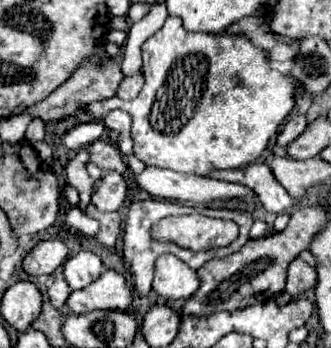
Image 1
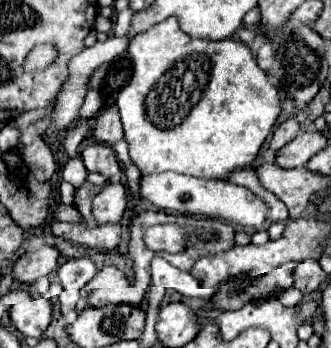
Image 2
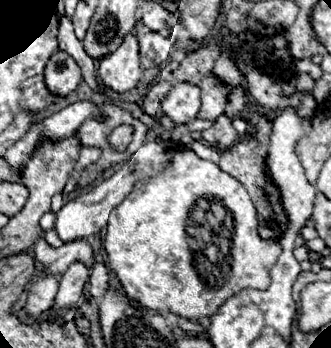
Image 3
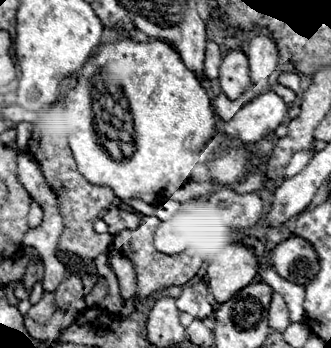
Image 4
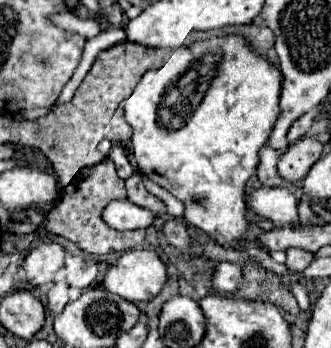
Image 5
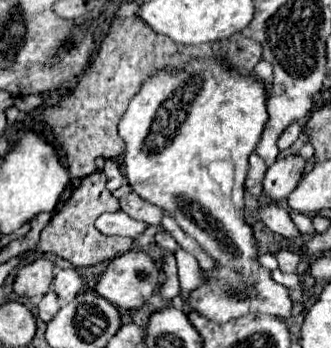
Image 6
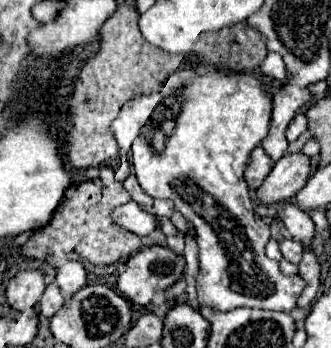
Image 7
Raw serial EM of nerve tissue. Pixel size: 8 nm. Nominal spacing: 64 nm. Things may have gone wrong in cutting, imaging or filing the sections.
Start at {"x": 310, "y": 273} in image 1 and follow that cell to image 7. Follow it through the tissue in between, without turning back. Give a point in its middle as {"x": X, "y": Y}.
{"x": 292, "y": 251}

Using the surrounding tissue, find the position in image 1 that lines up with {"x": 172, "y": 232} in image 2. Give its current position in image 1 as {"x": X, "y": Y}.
{"x": 183, "y": 226}

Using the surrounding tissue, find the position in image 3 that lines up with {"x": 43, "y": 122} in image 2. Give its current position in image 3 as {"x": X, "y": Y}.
{"x": 290, "y": 127}

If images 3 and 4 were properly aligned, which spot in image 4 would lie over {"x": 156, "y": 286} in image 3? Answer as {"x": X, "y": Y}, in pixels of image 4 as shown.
{"x": 155, "y": 63}

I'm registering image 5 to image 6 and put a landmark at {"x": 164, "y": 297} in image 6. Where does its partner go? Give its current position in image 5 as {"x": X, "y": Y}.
{"x": 175, "y": 288}

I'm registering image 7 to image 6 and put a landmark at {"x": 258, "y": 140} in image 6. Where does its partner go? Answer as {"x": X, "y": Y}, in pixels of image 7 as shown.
{"x": 266, "y": 132}

